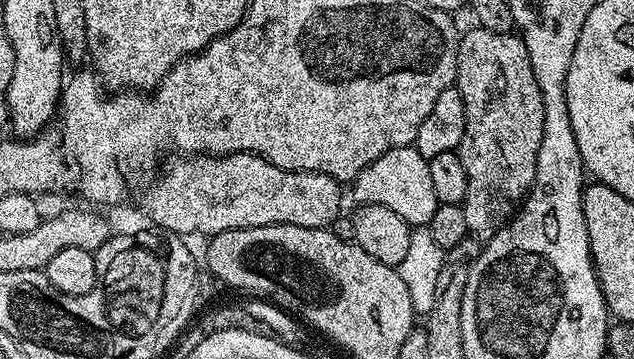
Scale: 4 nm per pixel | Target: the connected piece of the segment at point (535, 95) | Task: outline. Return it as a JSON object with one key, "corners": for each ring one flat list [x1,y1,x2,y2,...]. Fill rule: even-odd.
{"corners":[[475,25,472,31,464,30,459,41,457,53,457,69,455,70,454,86,461,93,461,101,465,101,465,137,461,137,457,154,461,157,461,165,465,165,467,188,462,207,468,225,468,236,480,241,491,239,503,226,511,220,511,216,519,210,527,192,535,183,537,173,537,149,541,149,541,137,545,133,545,101,541,101,541,89,537,89,537,77,533,77,533,65,529,65,529,53,525,49,522,38,518,34,493,33,489,29]]}

